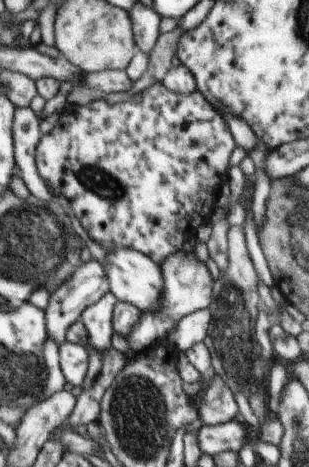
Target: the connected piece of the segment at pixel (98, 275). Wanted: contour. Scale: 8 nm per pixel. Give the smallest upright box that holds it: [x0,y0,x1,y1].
[45,260,108,345]

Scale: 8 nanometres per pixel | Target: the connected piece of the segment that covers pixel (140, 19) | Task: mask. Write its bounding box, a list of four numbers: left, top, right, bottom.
[129,1,161,57]

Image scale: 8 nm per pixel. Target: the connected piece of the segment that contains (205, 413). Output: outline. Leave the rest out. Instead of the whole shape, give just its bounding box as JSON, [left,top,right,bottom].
[198,372,238,426]

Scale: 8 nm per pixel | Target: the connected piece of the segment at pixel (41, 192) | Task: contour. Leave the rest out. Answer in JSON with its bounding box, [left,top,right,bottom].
[12,107,53,205]

